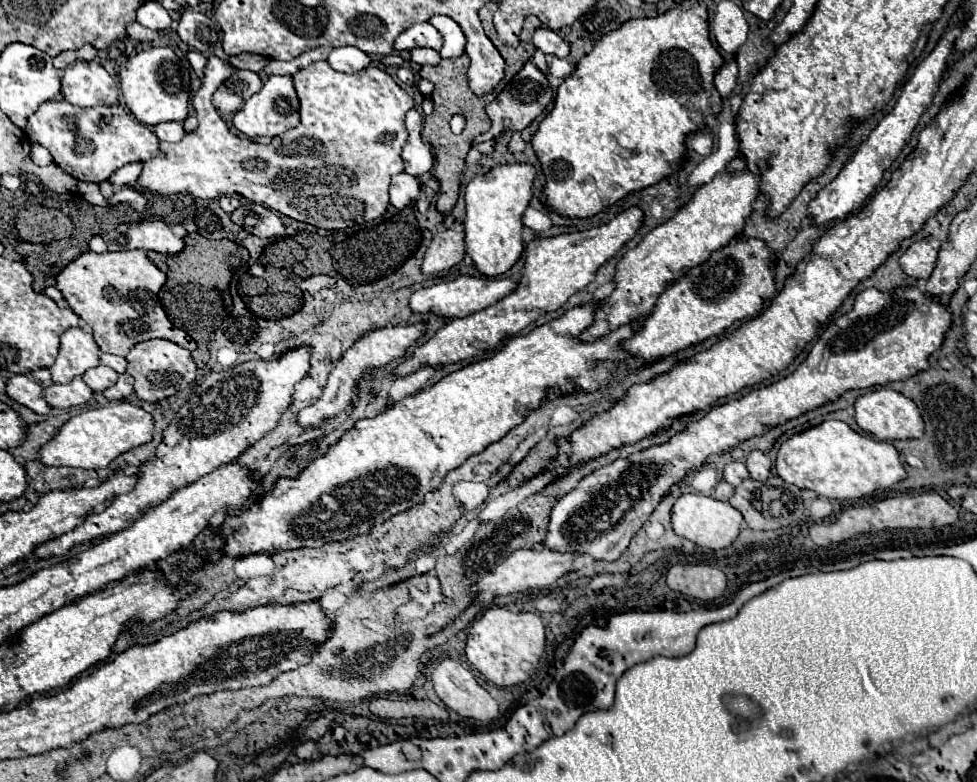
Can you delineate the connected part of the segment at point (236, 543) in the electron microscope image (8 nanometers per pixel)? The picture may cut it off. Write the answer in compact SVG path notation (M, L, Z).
M593 305L569 309L559 319L533 329L529 335L509 339L497 355L449 373L429 389L419 391L415 397L405 397L393 403L377 417L359 419L337 443L329 445L325 455L313 459L297 479L279 477L273 489L263 493L259 501L249 505L241 515L225 515L221 523L221 531L225 533L223 553L229 557L273 555L303 547L319 549L331 541L343 543L357 535L369 535L375 523L383 523L385 513L393 517L411 509L411 505L419 505L429 491L435 491L441 485L449 471L463 465L467 457L481 453L487 445L499 441L509 429L519 425L527 413L539 409L545 401L547 387L555 389L555 397L573 389L599 389L609 381L617 365L633 357L621 347L621 341L631 337L633 327L623 325L599 341L581 343L579 333L593 323L593 313Z

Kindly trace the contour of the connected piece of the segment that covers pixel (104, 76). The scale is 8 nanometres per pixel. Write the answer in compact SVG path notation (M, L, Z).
M73 61L63 69L61 95L77 107L113 105L119 99L119 87L99 61Z

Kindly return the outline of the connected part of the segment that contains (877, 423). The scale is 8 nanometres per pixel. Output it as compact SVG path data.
M887 387L869 391L855 401L855 421L865 433L873 435L879 441L915 439L923 435L923 419L919 417L919 409L915 409L915 403L909 397Z

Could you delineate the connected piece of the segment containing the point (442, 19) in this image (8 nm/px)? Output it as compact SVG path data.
M433 15L429 19L429 23L433 27L437 27L443 35L443 46L439 52L443 59L455 59L459 55L463 55L465 51L465 37L463 37L463 31L459 29L459 25L455 21L451 21L449 17L445 15Z

